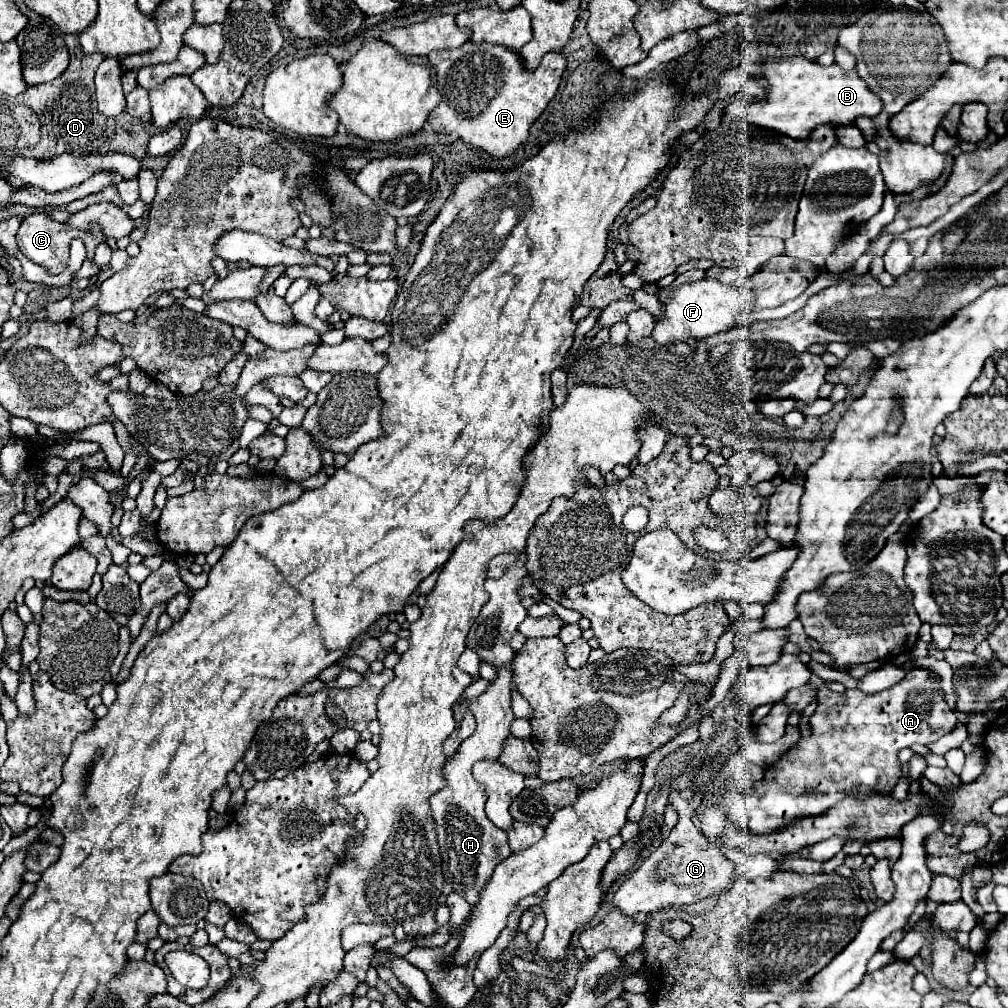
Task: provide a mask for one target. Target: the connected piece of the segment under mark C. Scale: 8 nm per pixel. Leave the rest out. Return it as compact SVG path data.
M32 213L32 215L24 217L22 223L20 223L16 239L18 239L20 251L30 261L42 265L50 275L58 275L58 273L62 273L68 267L68 251L70 251L70 243L74 239L82 239L84 241L88 259L94 257L96 247L104 241L104 237L102 237L102 233L98 233L98 229L90 229L90 233L86 233L86 229L74 229L72 225L60 225L48 213Z

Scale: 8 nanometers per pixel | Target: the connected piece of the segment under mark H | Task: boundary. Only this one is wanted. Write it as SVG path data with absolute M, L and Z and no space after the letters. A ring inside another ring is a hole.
M512 663L510 669L496 669L496 679L488 685L488 689L480 697L468 701L468 709L476 719L476 733L468 737L460 745L454 759L444 765L448 787L430 797L444 879L452 885L452 891L460 893L470 903L470 907L474 907L474 901L478 901L478 893L482 891L482 885L486 885L486 879L490 879L490 873L494 873L494 865L498 865L498 861L504 861L510 853L506 833L498 829L484 813L486 789L482 789L482 785L474 781L472 765L480 759L498 759L502 743L510 735L510 725L514 721L514 713L510 709L510 695L514 689L512 675Z

